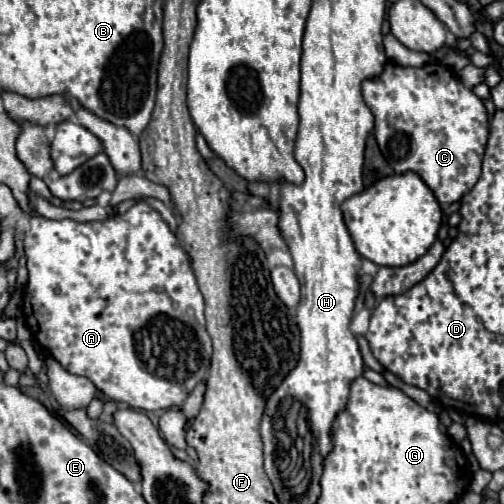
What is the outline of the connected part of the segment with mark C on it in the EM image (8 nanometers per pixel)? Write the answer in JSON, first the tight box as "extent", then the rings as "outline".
{"extent":[362,61,490,205],"outline":[[[388,61],[378,77],[362,81],[362,95],[376,117],[374,137],[378,141],[378,147],[396,173],[398,169],[412,169],[434,191],[436,199],[442,205],[460,201],[476,185],[486,141],[490,135],[488,111],[482,99],[478,99],[472,89],[464,87],[464,83],[452,75],[452,69],[436,61],[426,63],[424,67],[404,67]]]}

